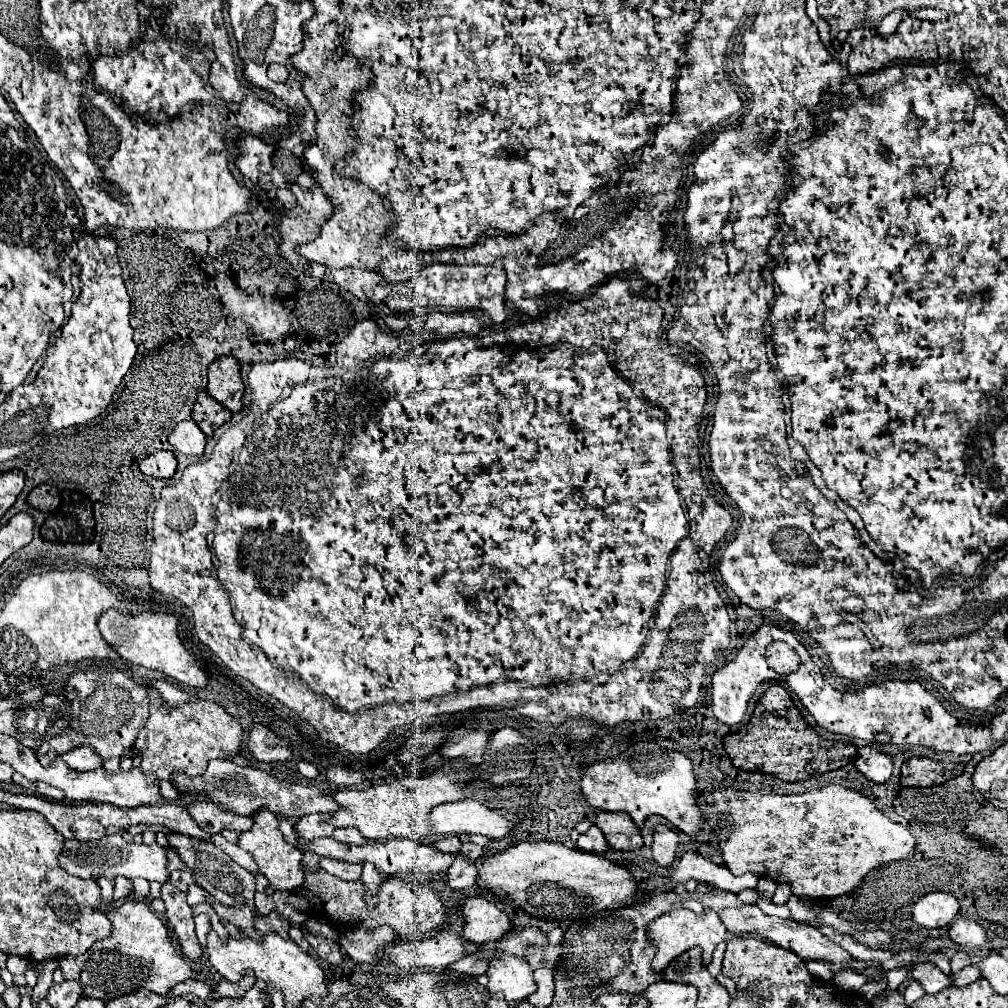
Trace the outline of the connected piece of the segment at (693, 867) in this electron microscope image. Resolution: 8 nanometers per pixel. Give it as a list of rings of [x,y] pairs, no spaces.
[[[685,853],[673,867],[673,879],[677,883],[685,883],[689,879],[695,879],[699,883],[715,885],[723,891],[739,893],[749,887],[749,879],[745,875],[735,877],[727,867],[715,865],[713,861],[697,855],[697,853]]]

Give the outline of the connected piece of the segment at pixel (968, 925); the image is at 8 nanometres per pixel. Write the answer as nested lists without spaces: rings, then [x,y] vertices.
[[[971,919],[953,921],[949,931],[951,931],[951,941],[957,945],[963,945],[967,949],[985,949],[989,943],[987,931]]]

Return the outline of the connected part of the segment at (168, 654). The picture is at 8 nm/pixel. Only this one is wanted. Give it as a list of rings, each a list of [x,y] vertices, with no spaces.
[[[115,609],[105,611],[99,619],[99,629],[105,637],[105,641],[127,661],[147,667],[147,669],[155,669],[165,673],[167,677],[183,683],[185,687],[191,689],[203,689],[207,687],[207,675],[201,667],[197,667],[197,663],[193,661],[193,657],[189,655],[189,651],[183,647],[179,635],[177,635],[177,619],[173,615],[165,615],[165,613],[139,613],[133,617],[127,617]]]

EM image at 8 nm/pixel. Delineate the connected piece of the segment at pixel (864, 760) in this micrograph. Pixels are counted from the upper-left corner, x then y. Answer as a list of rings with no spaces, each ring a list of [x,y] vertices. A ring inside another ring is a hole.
[[[861,747],[853,765],[873,783],[885,783],[893,773],[893,759],[873,747]]]

